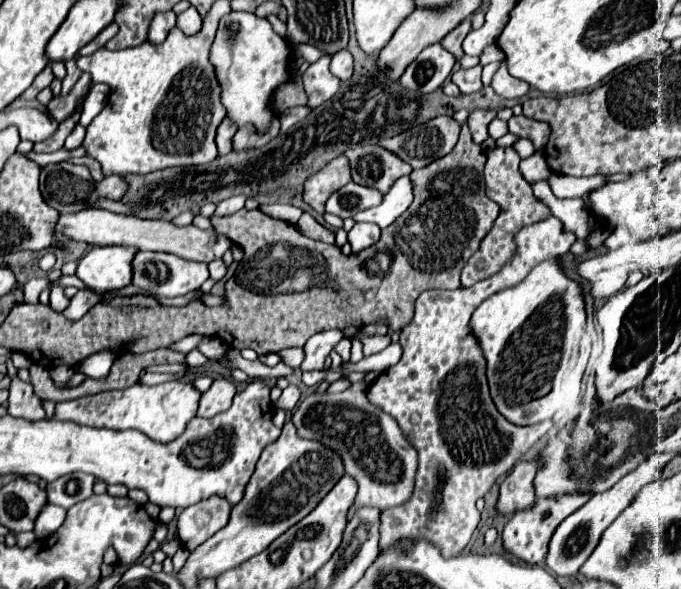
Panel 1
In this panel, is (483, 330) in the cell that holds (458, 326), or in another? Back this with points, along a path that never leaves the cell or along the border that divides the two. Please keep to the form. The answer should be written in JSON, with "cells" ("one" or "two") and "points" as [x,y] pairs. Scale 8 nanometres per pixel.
{"cells":"two","points":[[483,358],[483,353],[470,327],[474,311],[488,297],[520,284],[530,274],[530,271],[534,269]]}

